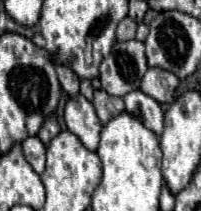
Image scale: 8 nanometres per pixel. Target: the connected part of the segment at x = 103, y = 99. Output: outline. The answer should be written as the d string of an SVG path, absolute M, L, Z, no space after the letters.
M95 89L93 107L95 107L97 117L99 117L101 123L107 123L107 119L111 119L111 115L119 115L119 111L125 109L121 97L113 97L103 89Z

